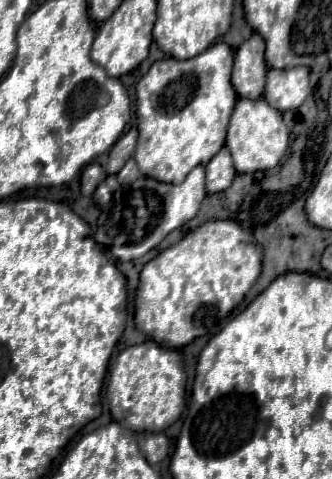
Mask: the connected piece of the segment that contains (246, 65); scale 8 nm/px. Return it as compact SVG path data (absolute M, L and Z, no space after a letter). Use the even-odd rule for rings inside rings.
M253 33L247 41L241 43L241 47L235 53L231 81L239 97L259 99L263 95L265 75L265 41L259 33Z

